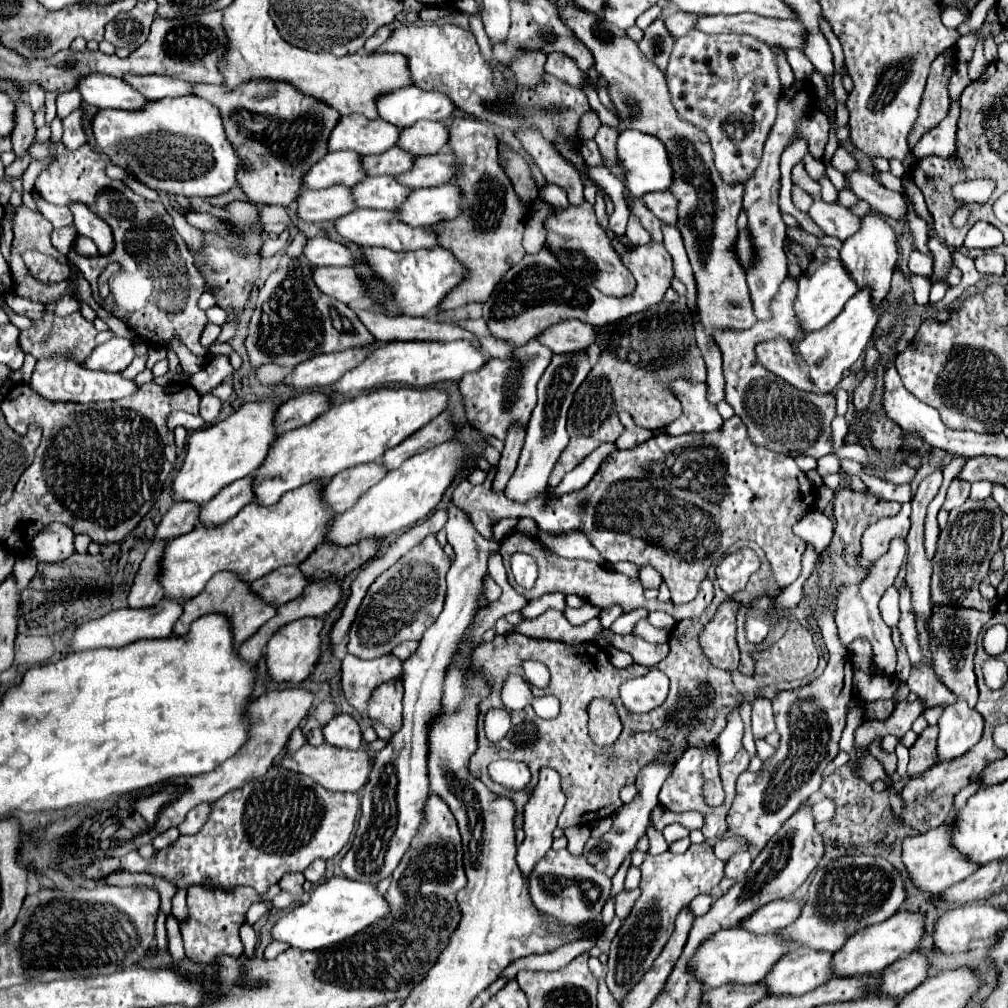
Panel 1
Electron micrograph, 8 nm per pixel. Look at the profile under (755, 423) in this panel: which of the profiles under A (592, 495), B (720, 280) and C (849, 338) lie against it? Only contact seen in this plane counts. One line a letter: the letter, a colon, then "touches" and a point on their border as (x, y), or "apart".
A: touches (760, 445)
B: touches (733, 329)
C: touches (823, 393)

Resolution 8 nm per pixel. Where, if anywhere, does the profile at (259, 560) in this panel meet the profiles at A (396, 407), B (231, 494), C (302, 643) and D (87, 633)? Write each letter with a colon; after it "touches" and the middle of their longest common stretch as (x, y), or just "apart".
A: touches (286, 493)
B: touches (228, 519)
C: apart
D: touches (173, 599)

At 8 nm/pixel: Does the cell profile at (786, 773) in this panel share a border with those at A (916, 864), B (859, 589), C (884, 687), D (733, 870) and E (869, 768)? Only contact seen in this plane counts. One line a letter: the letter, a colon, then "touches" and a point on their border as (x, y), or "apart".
A: apart
B: touches (837, 631)
C: touches (852, 683)
D: touches (750, 852)
E: apart

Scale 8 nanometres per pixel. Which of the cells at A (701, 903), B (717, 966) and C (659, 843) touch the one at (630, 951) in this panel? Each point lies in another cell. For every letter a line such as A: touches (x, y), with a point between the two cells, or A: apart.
A: touches (698, 895)
B: apart
C: touches (658, 853)

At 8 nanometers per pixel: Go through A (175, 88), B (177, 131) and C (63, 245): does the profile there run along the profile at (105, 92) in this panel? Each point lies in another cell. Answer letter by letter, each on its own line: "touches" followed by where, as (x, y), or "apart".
A: touches (135, 89)
B: touches (124, 109)
C: apart

